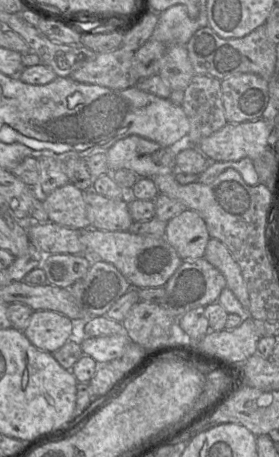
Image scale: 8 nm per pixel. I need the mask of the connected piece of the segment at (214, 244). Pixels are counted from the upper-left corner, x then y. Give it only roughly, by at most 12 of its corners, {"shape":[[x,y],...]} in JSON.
{"shape":[[210,238],[203,258],[223,274],[242,306],[250,300],[241,269],[226,245]]}

